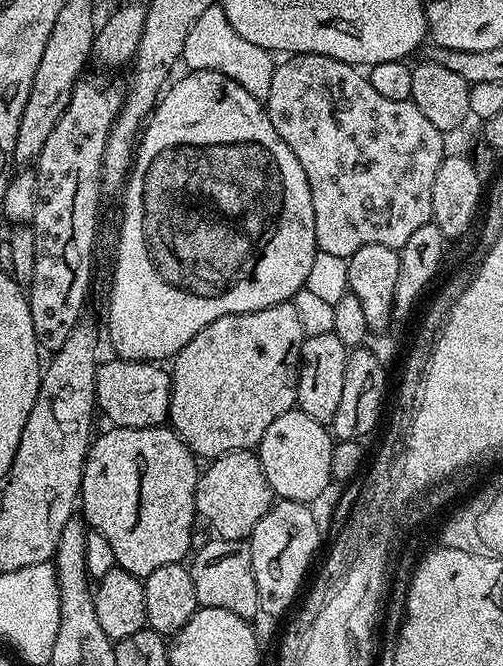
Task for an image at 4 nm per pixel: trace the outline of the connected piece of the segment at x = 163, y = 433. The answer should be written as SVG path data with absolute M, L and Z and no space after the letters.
M112 426L107 430L89 447L78 508L84 511L87 527L110 542L117 565L143 578L154 574L158 566L179 564L189 555L192 527L198 524L196 484L201 469L196 468L197 457L171 427Z

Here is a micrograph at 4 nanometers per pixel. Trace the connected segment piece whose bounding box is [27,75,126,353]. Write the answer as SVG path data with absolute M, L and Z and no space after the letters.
M85 75L74 86L70 102L58 118L58 126L50 130L46 146L42 146L34 161L36 173L36 213L30 225L36 233L36 261L34 278L27 293L30 318L34 318L36 343L41 349L54 353L70 338L70 330L85 315L84 299L88 296L88 283L92 280L92 243L96 240L96 219L100 216L102 197L102 154L112 123L118 118L124 104L125 81L111 80L108 76Z

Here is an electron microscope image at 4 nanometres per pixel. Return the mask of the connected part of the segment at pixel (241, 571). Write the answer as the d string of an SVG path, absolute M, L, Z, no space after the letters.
M212 538L209 544L204 544L200 549L195 549L191 557L190 571L194 578L194 594L197 605L201 608L217 608L218 610L230 610L230 614L238 614L243 620L255 621L255 616L261 615L258 602L258 586L254 582L254 570L252 569L252 545L248 540L221 540Z

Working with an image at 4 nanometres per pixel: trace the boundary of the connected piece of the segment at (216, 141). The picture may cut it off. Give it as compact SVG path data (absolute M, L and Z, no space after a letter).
M192 70L186 75L189 76L182 77L176 85L173 83L161 95L156 107L152 109L152 114L148 117L146 125L142 130L142 137L138 142L132 168L126 185L122 190L122 197L124 196L124 214L120 218L120 237L116 240L116 265L112 268L112 293L108 296L108 340L112 343L113 350L116 351L113 353L122 360L164 362L164 359L166 359L165 361L167 361L169 358L175 357L176 353L182 350L182 346L186 346L186 342L190 342L190 338L194 338L194 334L198 334L203 328L210 326L210 322L214 322L218 318L229 316L230 314L266 310L275 304L289 303L296 292L305 287L307 274L310 272L318 251L316 247L316 231L314 230L314 202L310 198L310 186L306 182L306 170L302 170L302 165L298 163L298 158L294 158L294 150L290 150L290 146L286 146L286 142L282 142L282 138L278 138L278 130L274 130L265 105L259 99L247 93L237 81L231 80L230 77L226 77L222 73Z

